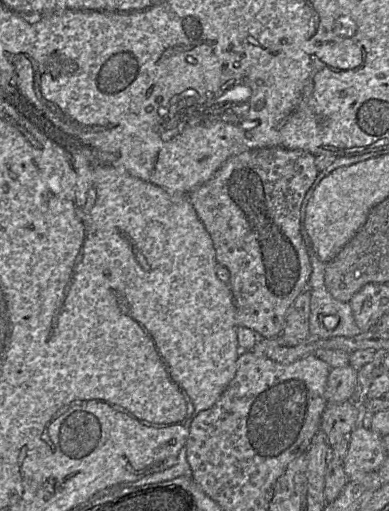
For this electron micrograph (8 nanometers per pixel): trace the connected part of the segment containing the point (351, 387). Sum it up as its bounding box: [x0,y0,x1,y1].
[325,365,357,403]

